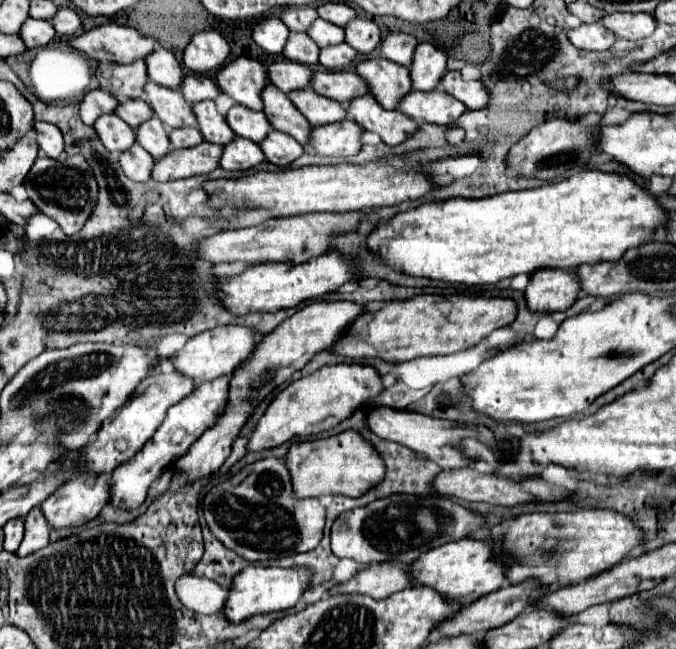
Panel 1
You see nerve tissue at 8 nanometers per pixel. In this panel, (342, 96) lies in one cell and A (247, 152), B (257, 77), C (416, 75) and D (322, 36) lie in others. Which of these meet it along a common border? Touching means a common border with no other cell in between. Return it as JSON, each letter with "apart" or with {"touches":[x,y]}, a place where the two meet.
{"A":"apart","B":"apart","C":"apart","D":"apart"}

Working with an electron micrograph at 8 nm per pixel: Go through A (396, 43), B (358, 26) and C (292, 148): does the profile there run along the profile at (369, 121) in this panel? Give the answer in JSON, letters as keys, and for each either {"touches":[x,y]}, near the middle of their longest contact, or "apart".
{"A":"apart","B":"apart","C":"apart"}

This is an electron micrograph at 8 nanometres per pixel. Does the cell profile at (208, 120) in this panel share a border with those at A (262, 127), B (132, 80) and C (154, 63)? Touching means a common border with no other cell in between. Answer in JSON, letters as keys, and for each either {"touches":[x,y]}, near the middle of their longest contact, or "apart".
{"A":{"touches":[229,126]},"B":"apart","C":"apart"}

